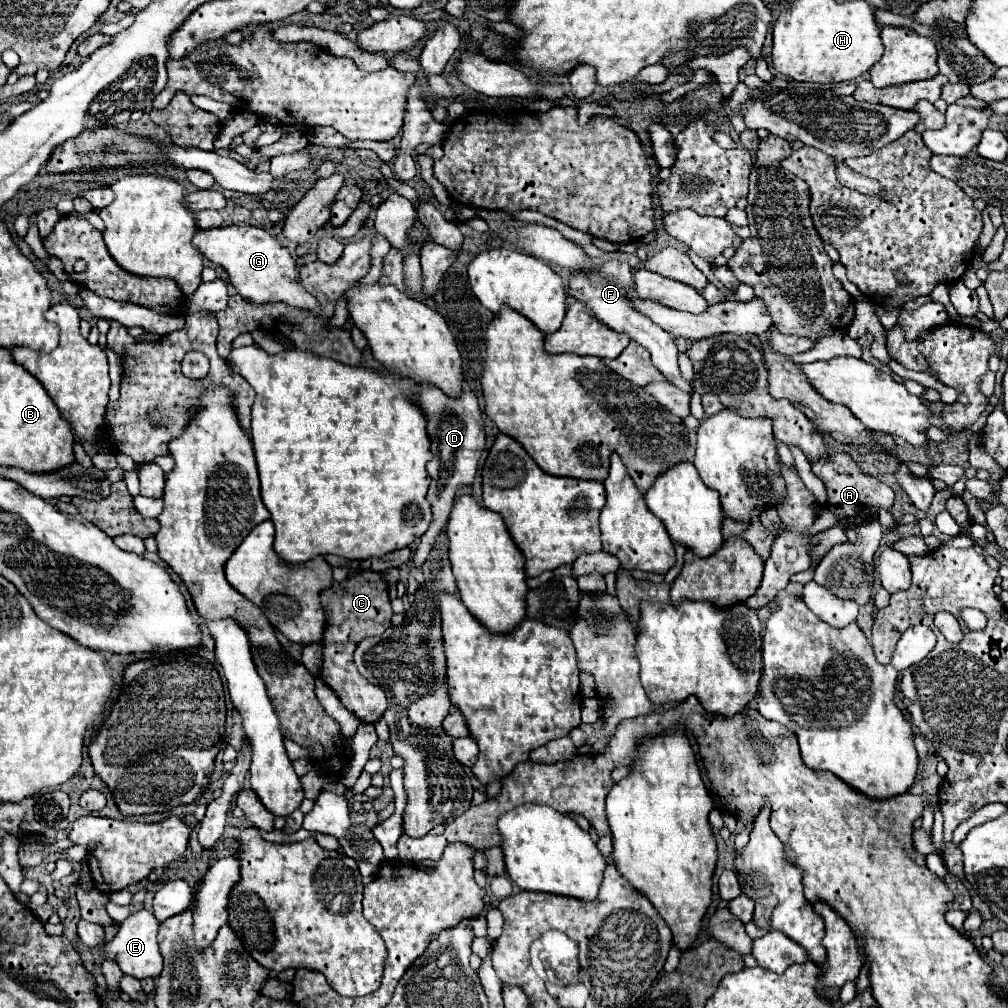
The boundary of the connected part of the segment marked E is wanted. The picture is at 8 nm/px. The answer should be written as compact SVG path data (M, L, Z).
M136 910L132 912L120 926L118 926L118 934L104 944L104 958L116 960L120 970L128 976L134 976L138 980L142 978L156 978L162 972L162 956L158 950L158 942L156 942L156 934L158 934L158 920L152 912L148 910Z

